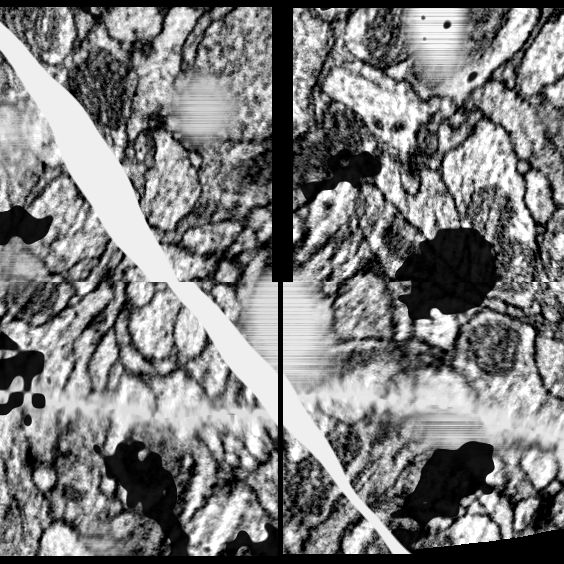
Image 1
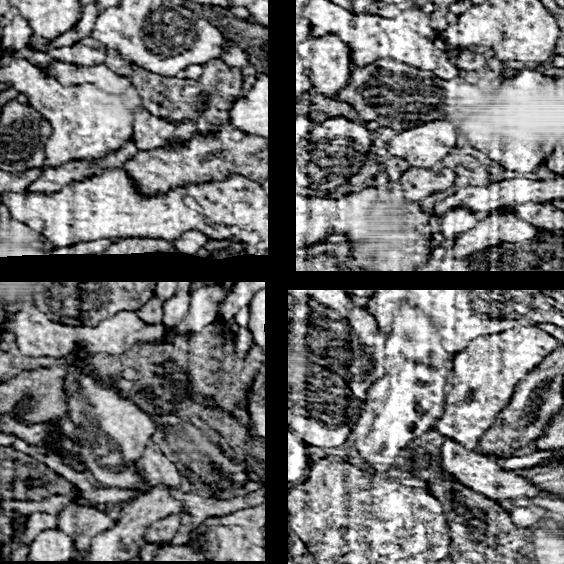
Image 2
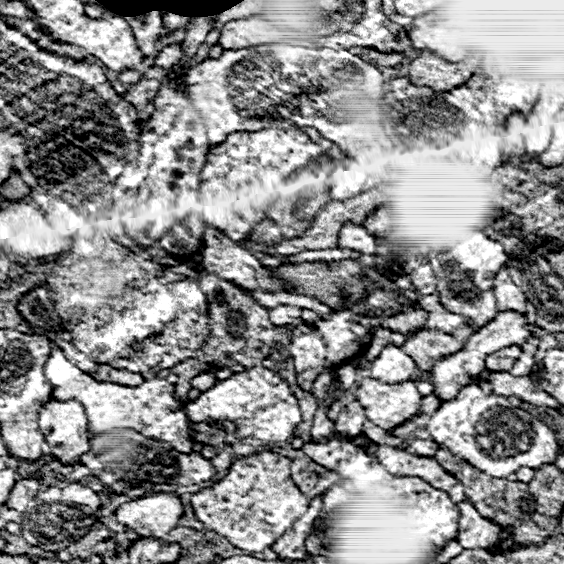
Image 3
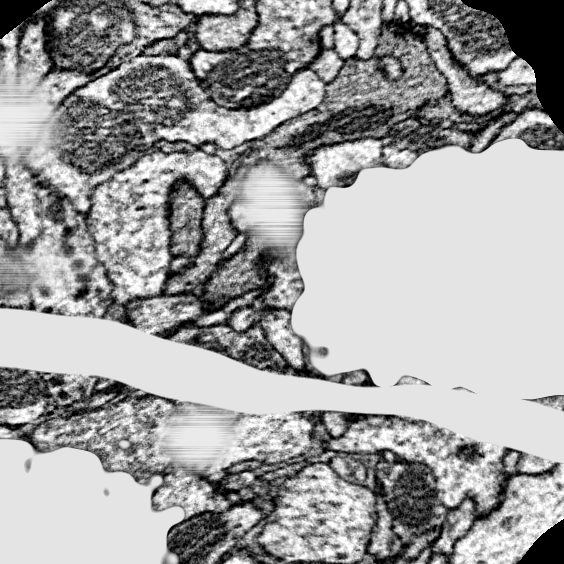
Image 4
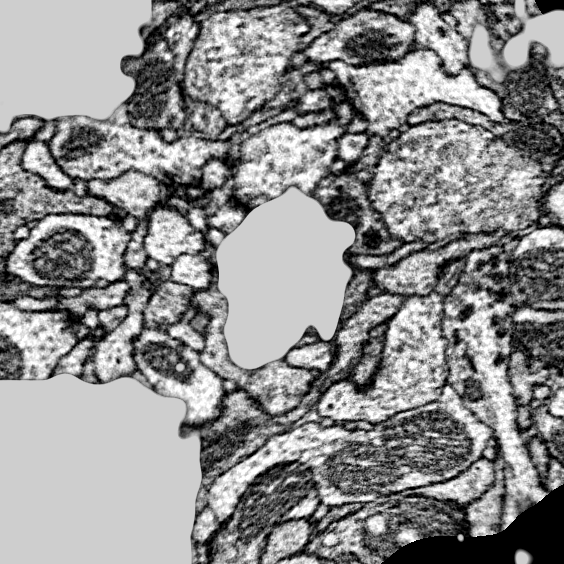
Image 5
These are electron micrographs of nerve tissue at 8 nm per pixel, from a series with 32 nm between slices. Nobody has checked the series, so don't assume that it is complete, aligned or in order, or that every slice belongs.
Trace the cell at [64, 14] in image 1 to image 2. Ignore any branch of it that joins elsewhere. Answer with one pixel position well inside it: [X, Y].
[334, 152]

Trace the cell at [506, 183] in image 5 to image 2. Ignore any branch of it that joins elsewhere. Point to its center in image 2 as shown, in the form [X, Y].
[359, 527]

